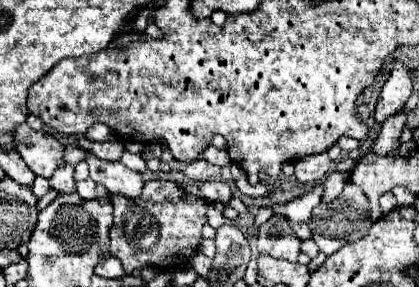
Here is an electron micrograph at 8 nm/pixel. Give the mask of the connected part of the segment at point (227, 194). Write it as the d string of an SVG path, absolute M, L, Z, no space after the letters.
M203 182L199 190L207 202L221 202L223 206L227 206L231 200L231 188L223 182Z

